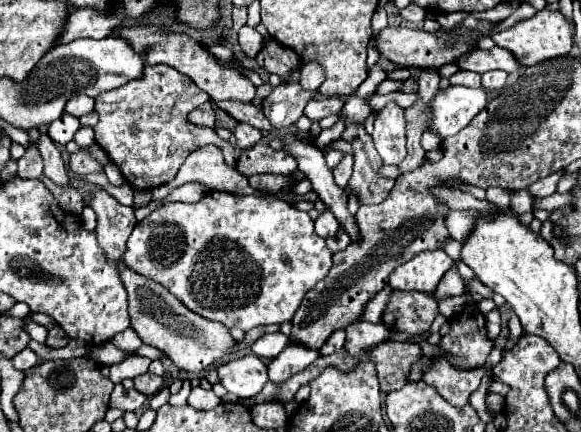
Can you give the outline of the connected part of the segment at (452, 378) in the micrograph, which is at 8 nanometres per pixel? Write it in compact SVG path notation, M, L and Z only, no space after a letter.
M435 358L433 368L425 372L423 382L435 386L449 404L463 408L469 402L469 396L479 388L485 374L489 374L489 368L481 366L473 372L457 372L445 358Z

